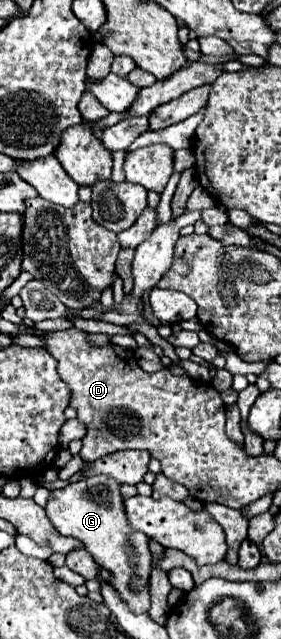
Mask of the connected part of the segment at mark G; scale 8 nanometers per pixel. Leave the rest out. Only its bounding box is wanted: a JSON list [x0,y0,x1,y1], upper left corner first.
[47,475,151,613]

